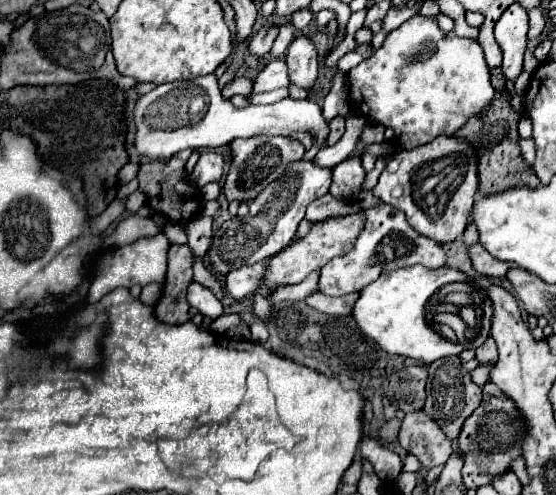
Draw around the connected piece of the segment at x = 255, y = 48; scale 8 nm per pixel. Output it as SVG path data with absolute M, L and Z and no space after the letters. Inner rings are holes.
M274 27L274 29L260 29L260 31L252 37L252 41L250 41L250 45L248 45L248 51L250 51L252 55L264 59L264 57L270 53L276 35L278 35L278 29L276 29L276 27Z

